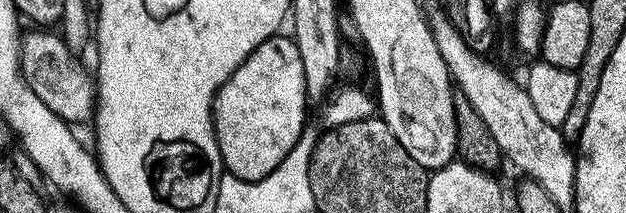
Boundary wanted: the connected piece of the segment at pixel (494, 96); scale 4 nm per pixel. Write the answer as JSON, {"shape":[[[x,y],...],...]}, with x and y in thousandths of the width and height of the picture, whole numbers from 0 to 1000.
{"shape":[[[714,85],[687,89],[698,225],[704,239],[706,277],[711,282],[735,446],[756,493],[757,521],[775,568],[781,620],[786,620],[805,737],[815,765],[818,756],[839,817],[837,831],[879,901],[911,897],[923,756],[917,709],[907,695],[907,653],[891,596],[871,577],[859,540],[840,418],[831,399],[823,404],[797,324],[778,291],[781,282],[760,249],[748,211],[732,117],[724,94],[722,103]]]}

